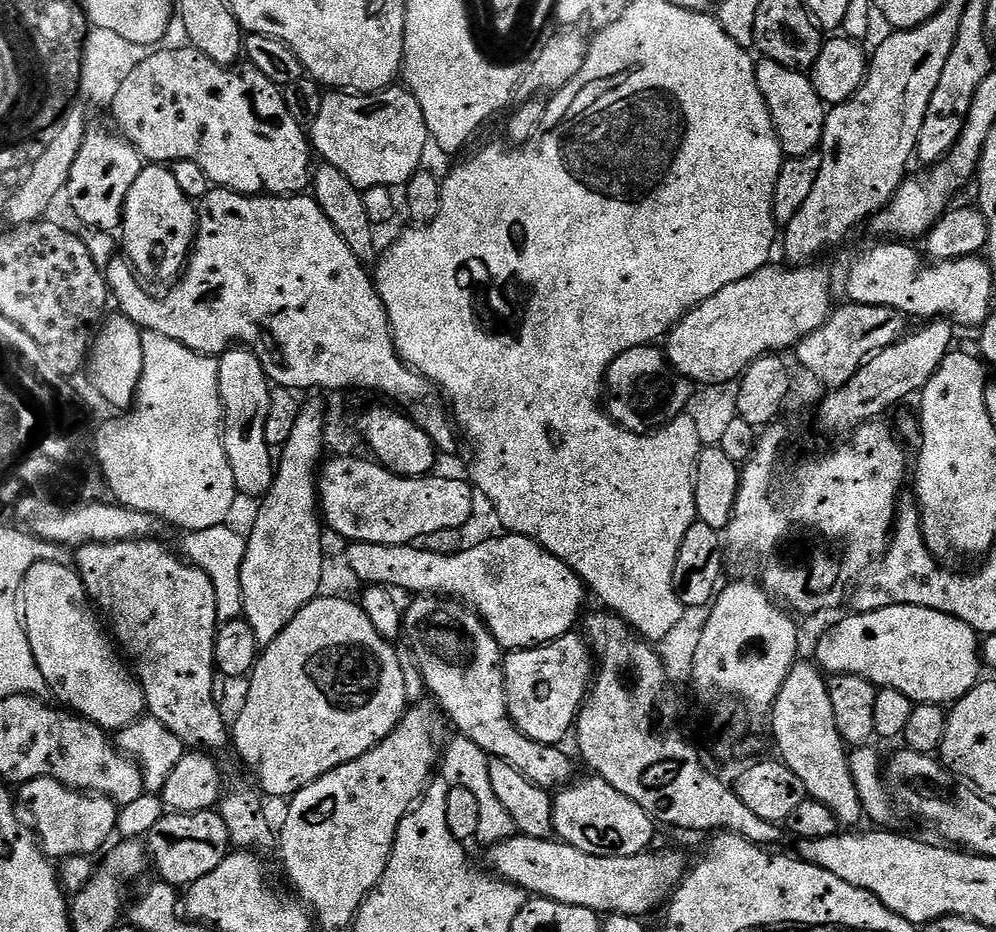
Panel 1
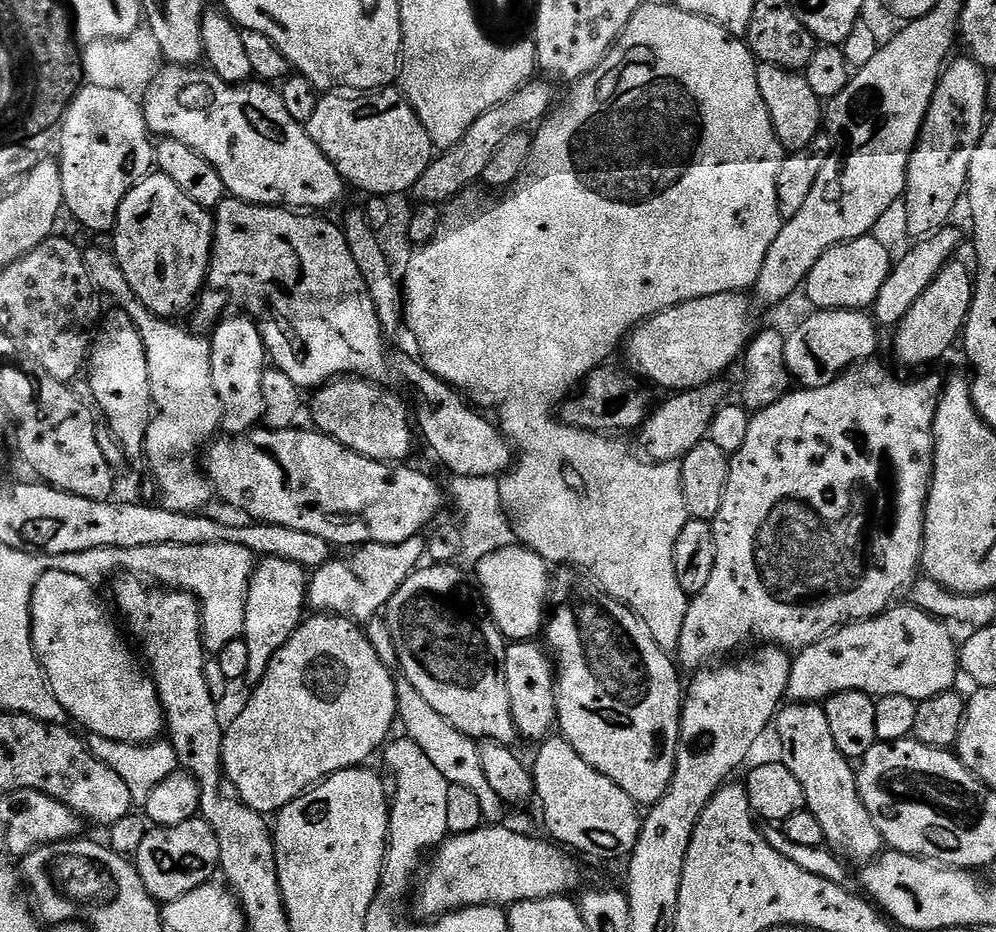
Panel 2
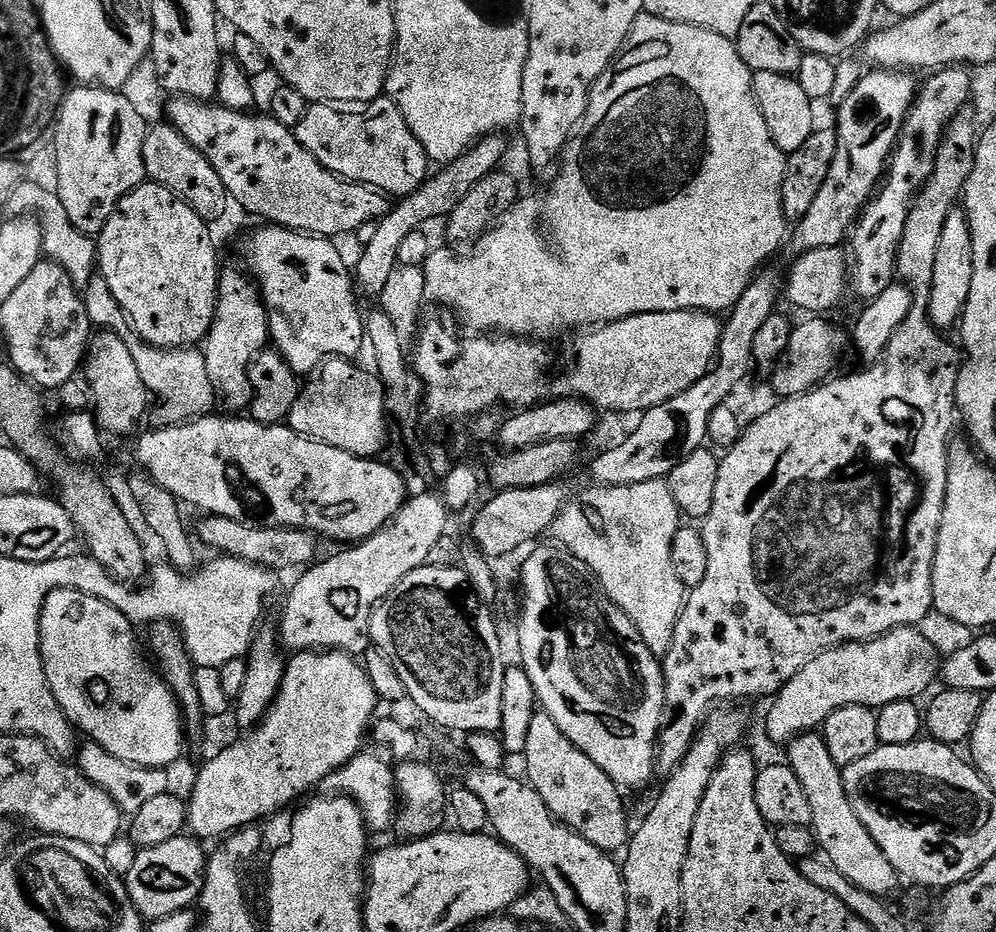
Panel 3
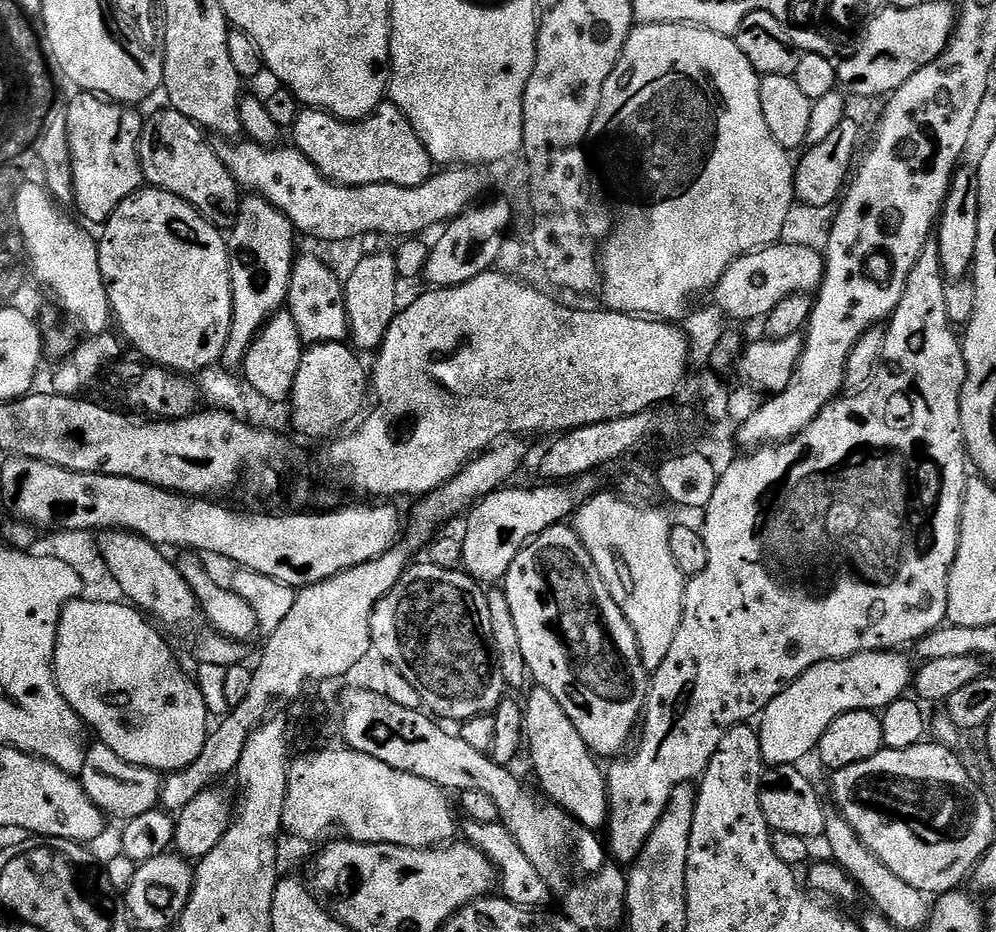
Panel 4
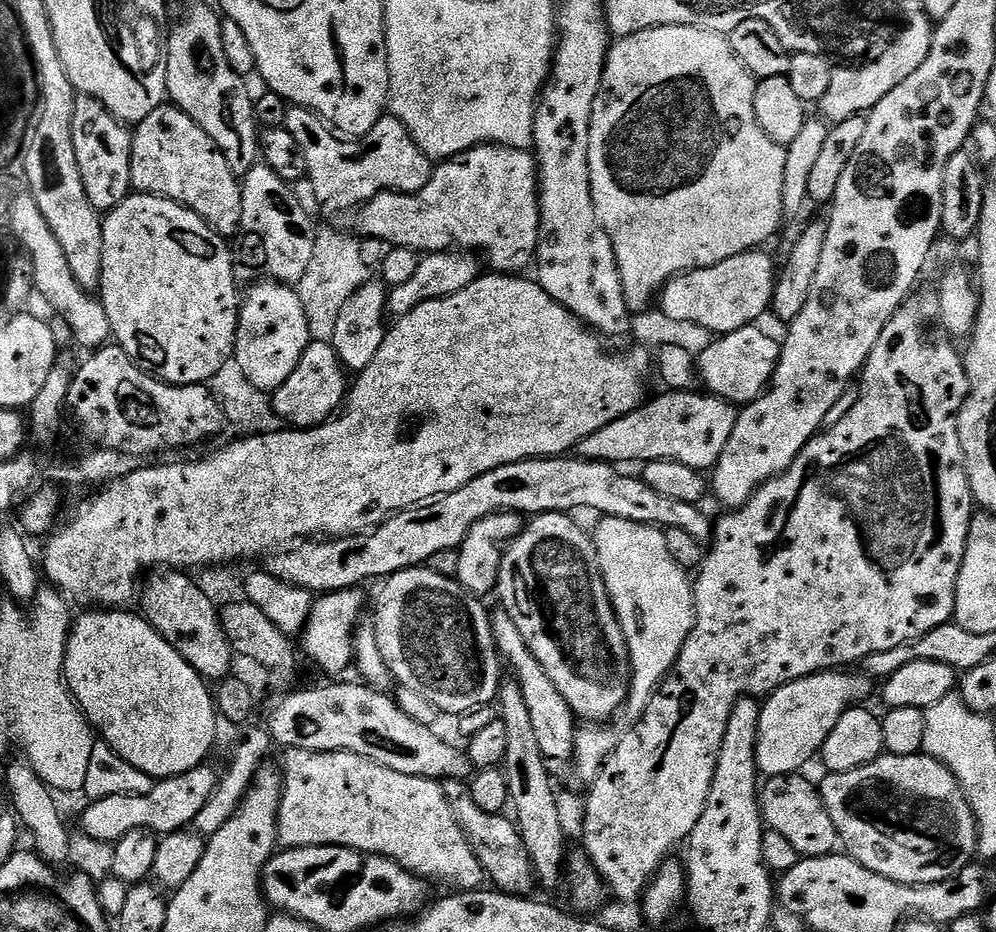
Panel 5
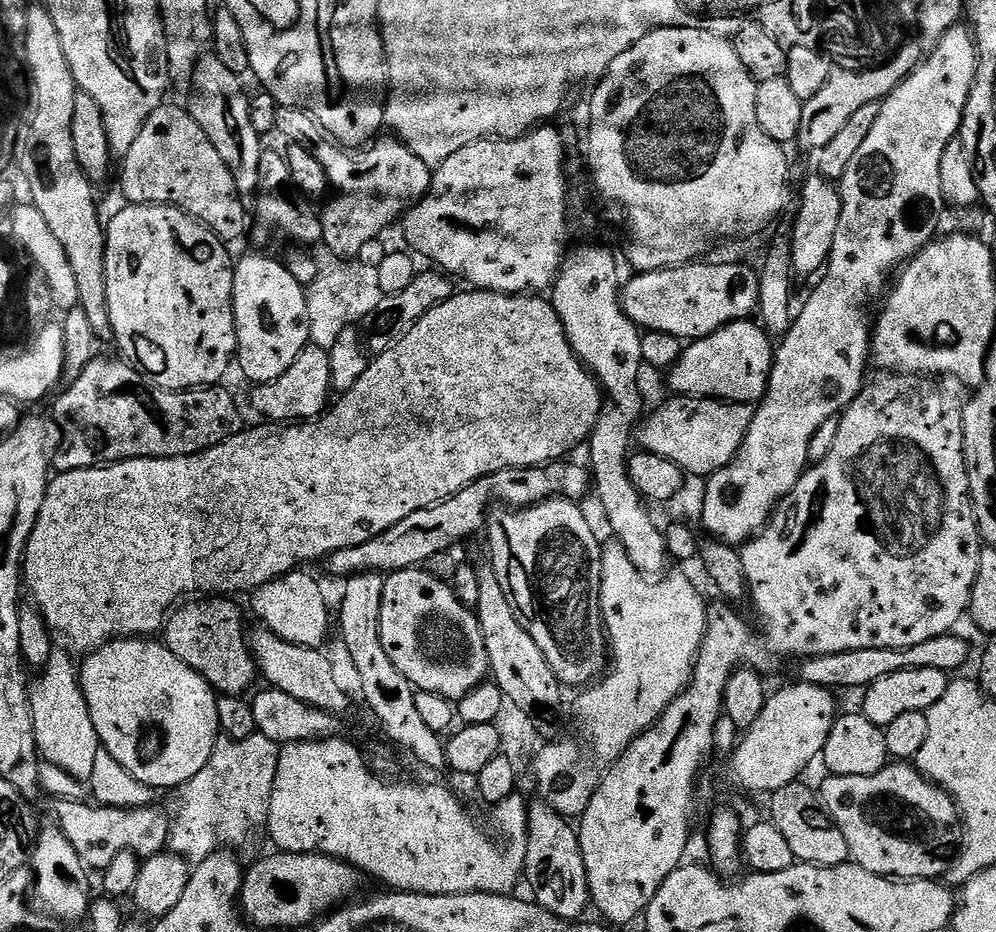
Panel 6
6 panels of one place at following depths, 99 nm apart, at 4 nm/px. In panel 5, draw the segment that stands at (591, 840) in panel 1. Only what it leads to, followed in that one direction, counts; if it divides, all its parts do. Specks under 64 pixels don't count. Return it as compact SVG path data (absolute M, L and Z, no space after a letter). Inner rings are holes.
M503 610L493 611L491 618L496 649L500 651L507 667L509 664L516 671L514 679L520 684L522 695L526 700L526 707L530 710L531 725L534 726L535 738L539 743L542 758L552 770L564 768L567 764L569 767L576 749L578 727L578 720L572 707L568 705L566 698L562 698L562 694L558 694L558 686L554 686L554 682L550 682L550 678L546 675L546 670L542 670L538 658L534 658L530 646L526 646L526 638L522 638L518 626L514 626L514 618L510 618L510 614Z

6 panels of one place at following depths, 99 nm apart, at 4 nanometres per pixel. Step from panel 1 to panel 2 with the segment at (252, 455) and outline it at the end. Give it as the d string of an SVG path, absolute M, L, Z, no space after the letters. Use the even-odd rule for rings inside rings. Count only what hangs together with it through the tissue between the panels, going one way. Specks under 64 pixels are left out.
M247 314L232 315L211 329L210 374L214 378L214 394L218 394L222 406L223 431L228 436L242 436L253 431L264 418L262 374L266 370L266 353L260 325Z

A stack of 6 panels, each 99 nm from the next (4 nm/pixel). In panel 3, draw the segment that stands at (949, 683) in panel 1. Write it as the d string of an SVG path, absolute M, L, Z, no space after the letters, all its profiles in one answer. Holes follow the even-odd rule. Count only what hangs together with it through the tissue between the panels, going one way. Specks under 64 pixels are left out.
M919 627L896 628L892 632L886 633L885 636L879 636L873 640L865 640L859 644L839 644L836 648L827 648L822 654L818 654L818 658L814 658L810 662L806 662L806 666L802 666L802 670L798 670L798 674L794 674L794 678L790 678L790 682L786 682L783 688L776 693L772 704L768 708L768 736L776 744L787 746L792 743L792 739L803 733L819 729L823 725L826 718L830 718L830 714L834 714L834 710L838 710L842 706L866 706L873 710L879 710L882 706L886 706L890 702L898 702L899 700L916 700L927 690L932 684L932 679L938 676L938 660L936 664L936 648L920 633Z

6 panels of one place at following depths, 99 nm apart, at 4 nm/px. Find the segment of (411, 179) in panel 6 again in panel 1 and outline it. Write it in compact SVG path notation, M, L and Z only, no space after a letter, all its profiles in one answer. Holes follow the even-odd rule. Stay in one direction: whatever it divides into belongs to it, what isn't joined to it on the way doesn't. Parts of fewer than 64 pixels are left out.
M393 86L363 94L329 91L322 111L310 126L310 143L323 163L342 170L356 188L393 189L396 184L407 184L415 172L421 171L420 159L430 148L430 137L418 98L407 87Z

